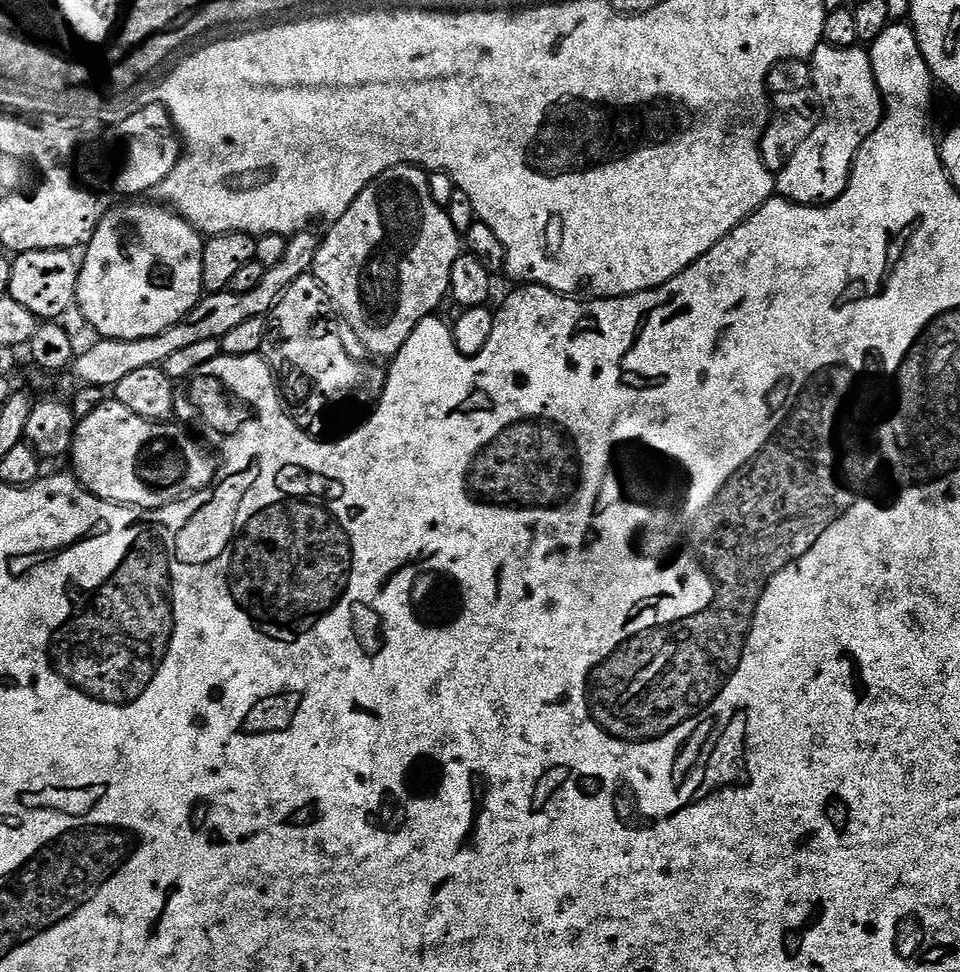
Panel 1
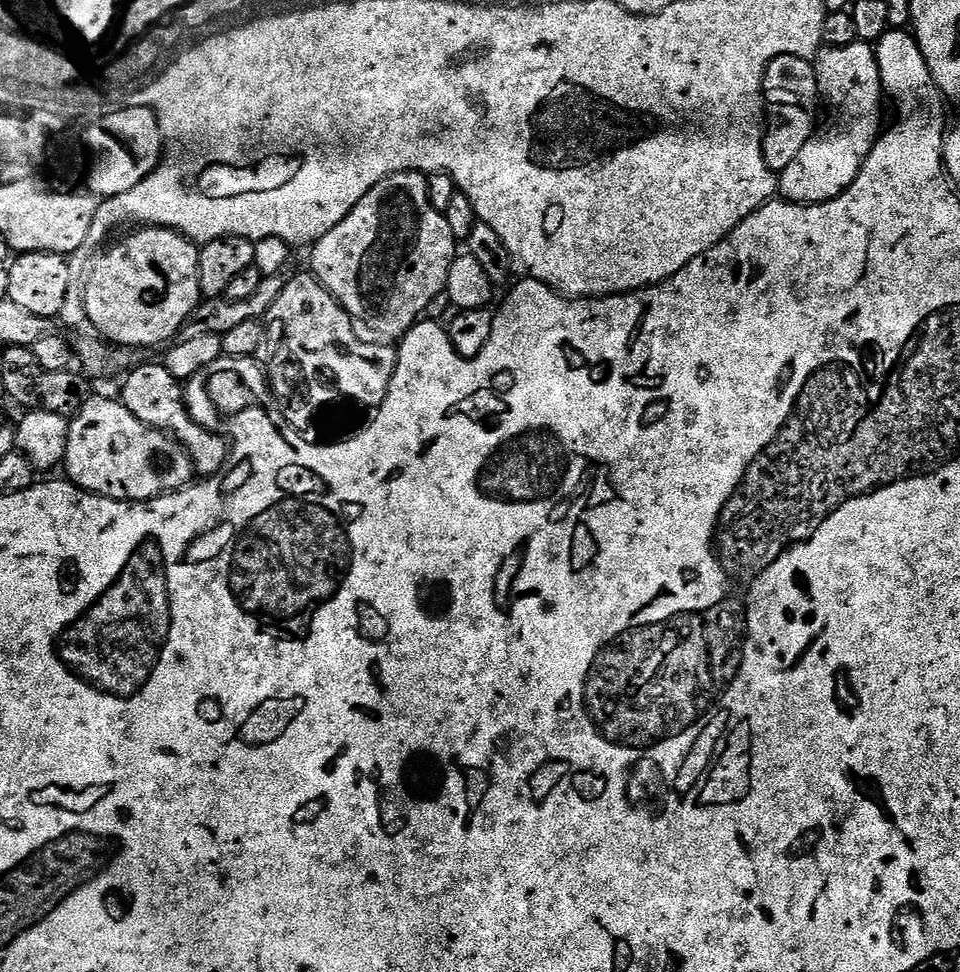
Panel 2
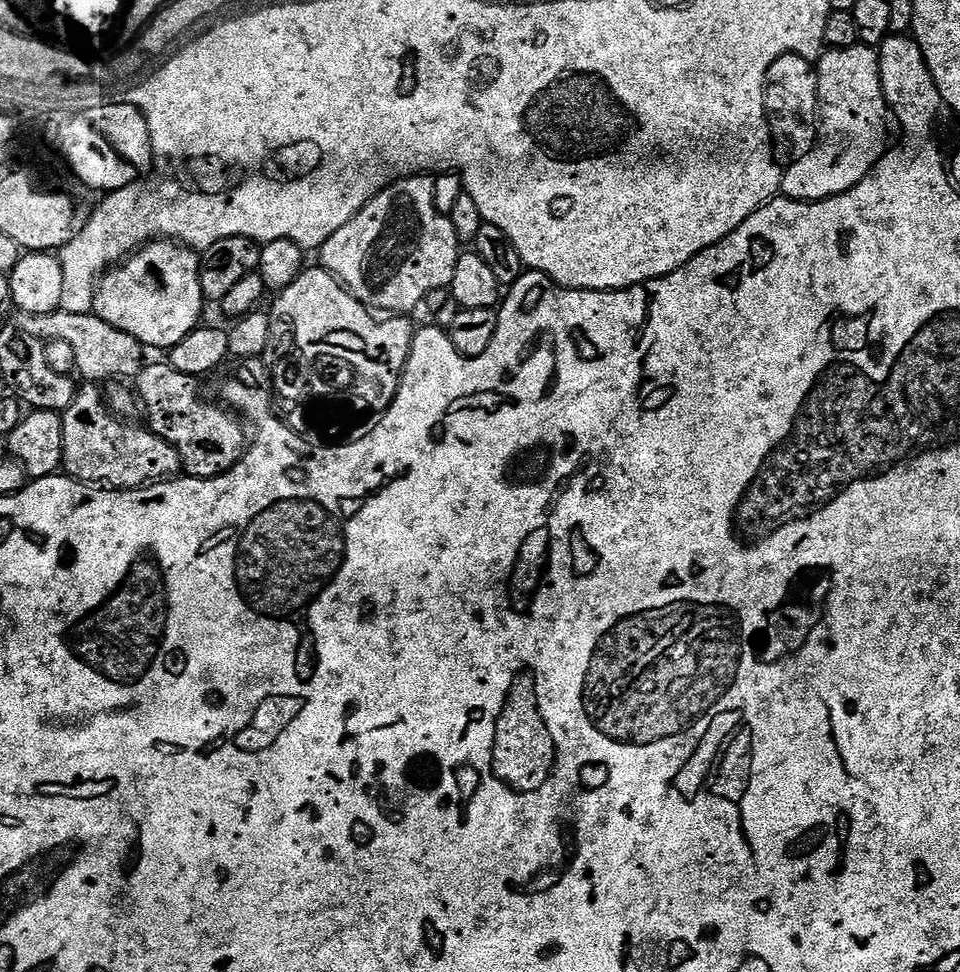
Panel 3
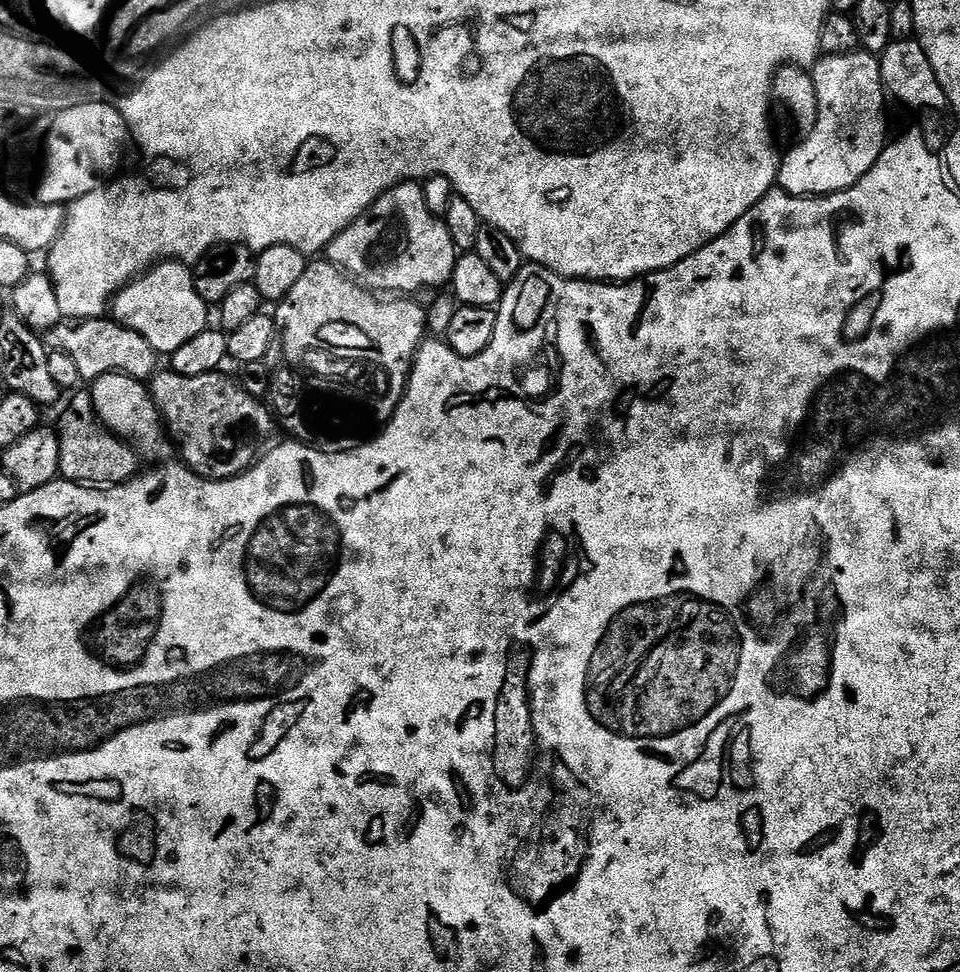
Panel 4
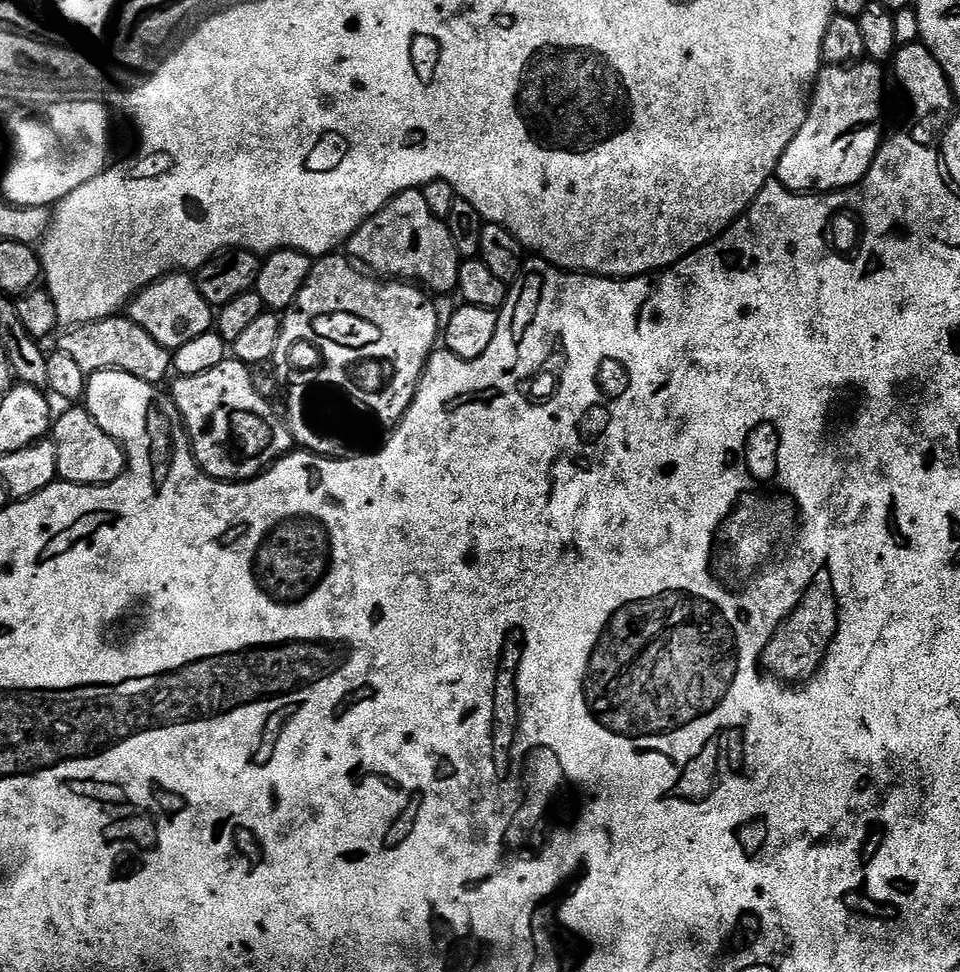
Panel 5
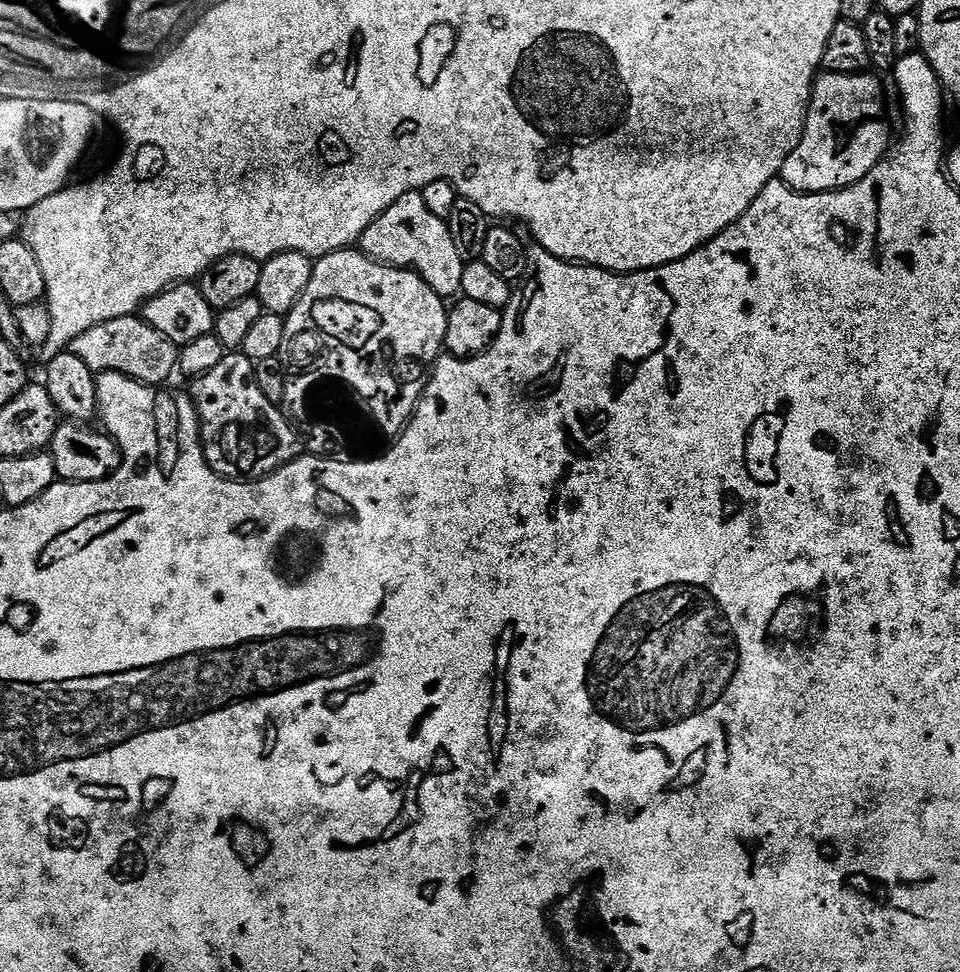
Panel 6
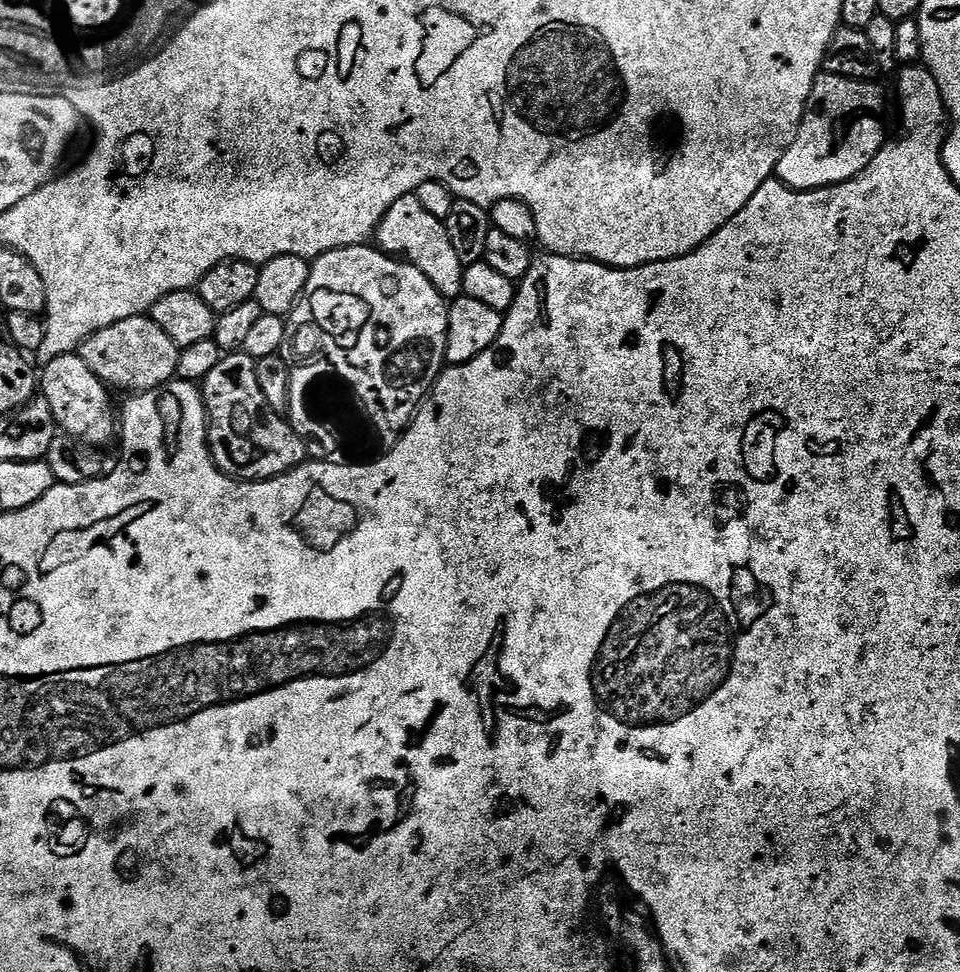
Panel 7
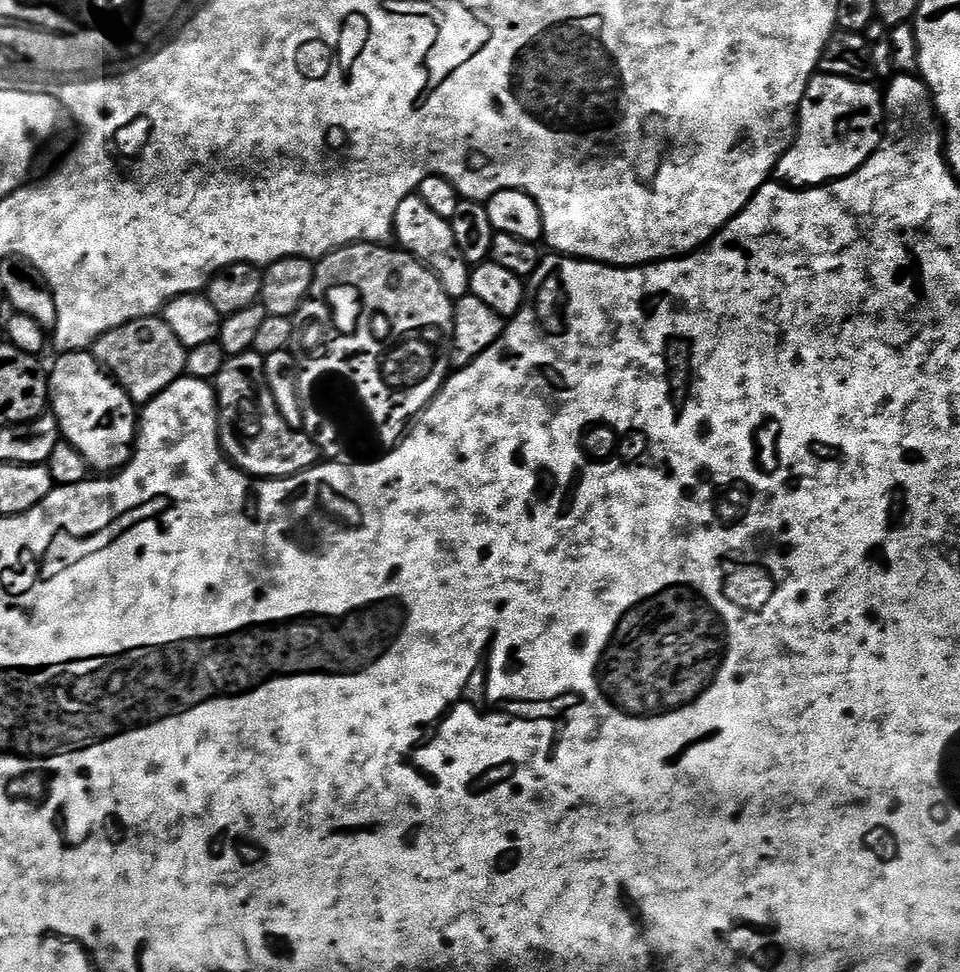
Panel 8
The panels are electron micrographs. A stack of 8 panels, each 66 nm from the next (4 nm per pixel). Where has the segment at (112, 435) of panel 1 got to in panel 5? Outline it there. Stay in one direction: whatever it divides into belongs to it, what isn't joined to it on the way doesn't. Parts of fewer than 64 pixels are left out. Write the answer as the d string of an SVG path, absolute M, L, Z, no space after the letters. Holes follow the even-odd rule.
M68 406L64 413L55 417L50 438L54 442L54 446L58 450L58 470L57 477L66 484L109 484L123 474L126 461L124 458L124 450L120 447L117 440L112 437L106 430L102 430L99 420L95 420L87 407L84 406Z

